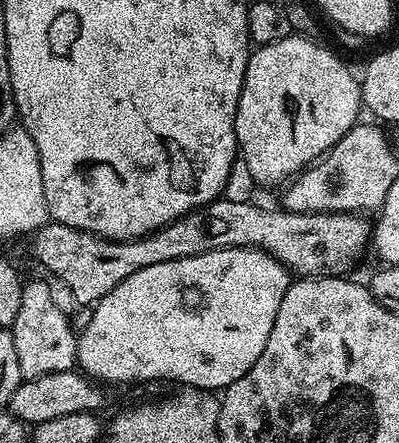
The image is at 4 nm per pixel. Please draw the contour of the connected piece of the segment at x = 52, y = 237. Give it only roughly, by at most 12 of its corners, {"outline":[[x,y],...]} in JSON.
{"outline":[[213,199],[139,239],[47,221],[34,259],[93,305],[148,265],[233,247],[346,273],[358,213]]}

